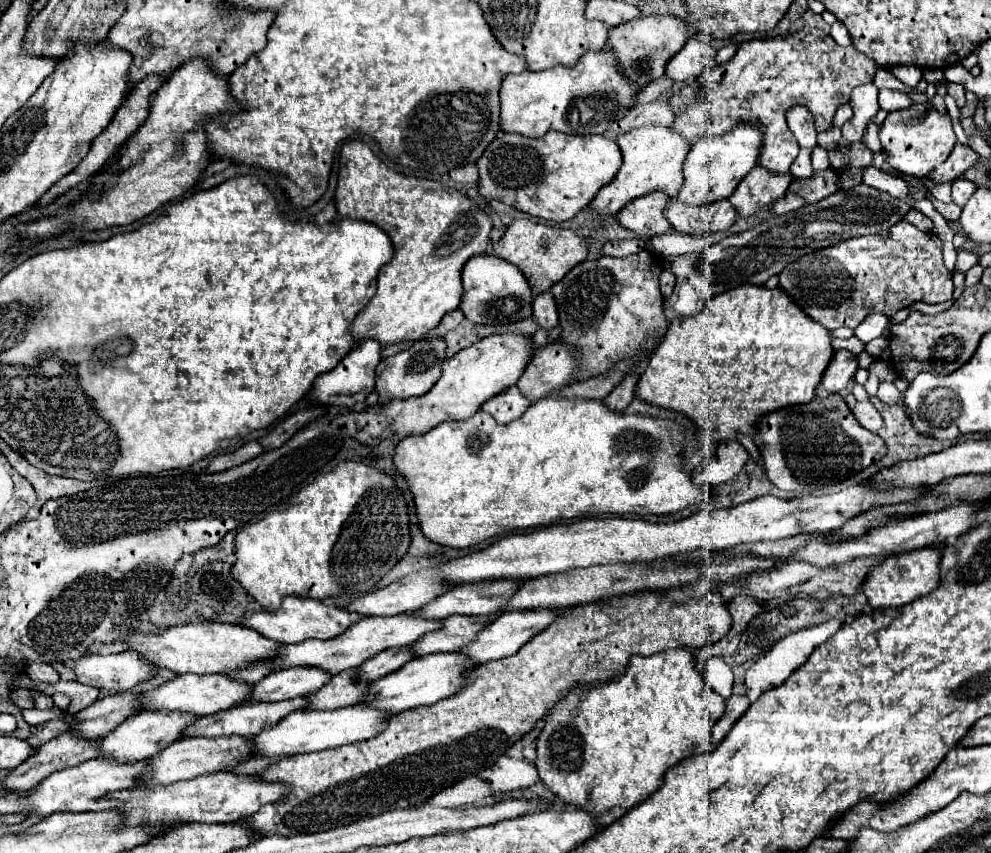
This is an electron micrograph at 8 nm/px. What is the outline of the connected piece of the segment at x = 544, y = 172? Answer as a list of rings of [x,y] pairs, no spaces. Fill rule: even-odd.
[[[549,130],[543,138],[525,138],[499,132],[477,160],[477,168],[481,174],[479,192],[487,200],[503,200],[531,216],[565,222],[589,206],[597,192],[615,178],[621,168],[621,150],[615,140],[601,134],[561,134]],[[525,158],[533,164],[533,172]]]

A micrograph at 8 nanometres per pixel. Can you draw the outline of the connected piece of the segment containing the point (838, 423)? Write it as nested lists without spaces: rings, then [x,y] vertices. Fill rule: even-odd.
[[[815,396],[809,404],[797,404],[761,416],[753,442],[761,452],[769,480],[787,494],[819,494],[825,486],[815,486],[817,478],[831,484],[843,482],[879,462],[887,452],[883,438],[865,430],[855,420],[841,396]]]

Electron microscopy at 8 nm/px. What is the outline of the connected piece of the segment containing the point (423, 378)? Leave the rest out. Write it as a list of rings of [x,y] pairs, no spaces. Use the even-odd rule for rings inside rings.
[[[441,338],[419,340],[409,350],[385,358],[377,366],[379,404],[387,404],[391,400],[407,400],[407,398],[413,398],[413,396],[427,394],[441,376],[443,360],[445,360],[445,340],[441,340]]]

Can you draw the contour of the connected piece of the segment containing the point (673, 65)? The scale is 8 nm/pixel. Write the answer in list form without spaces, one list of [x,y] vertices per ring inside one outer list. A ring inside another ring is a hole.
[[[691,38],[681,48],[681,52],[671,58],[665,74],[669,78],[673,78],[675,82],[697,78],[707,68],[711,68],[715,64],[715,54],[717,54],[717,50],[711,48],[707,42],[697,40],[697,38]]]

